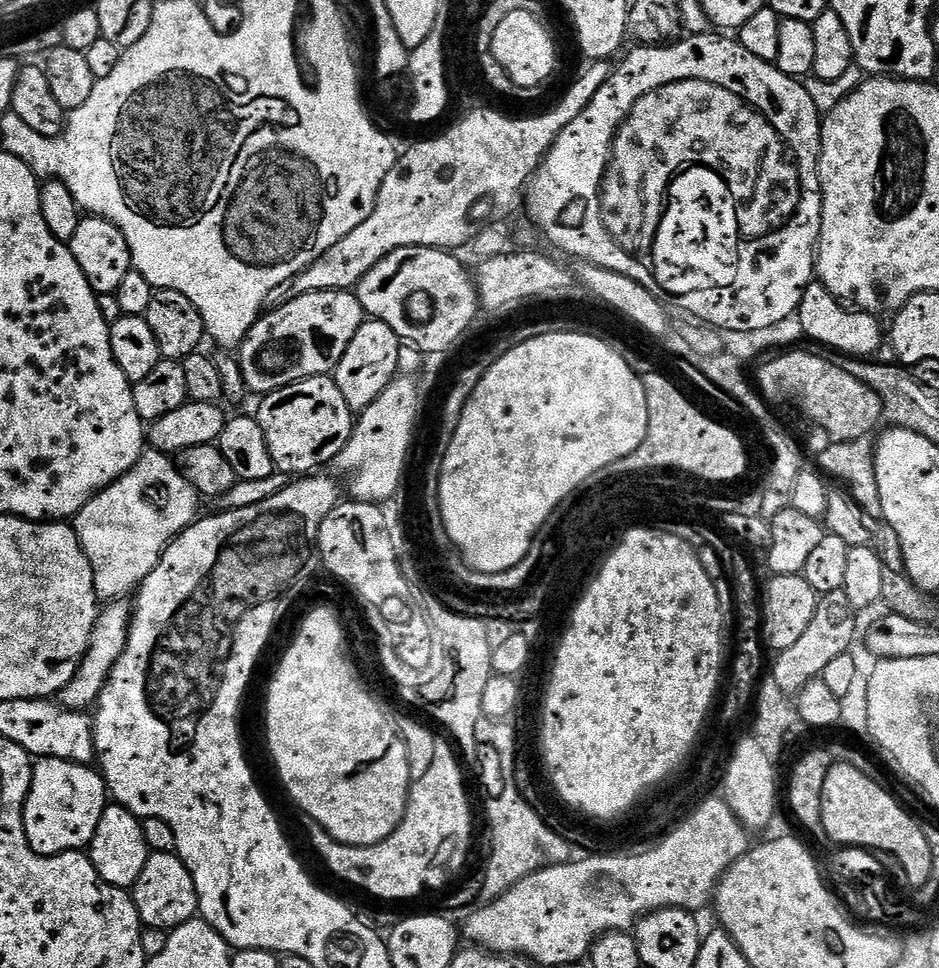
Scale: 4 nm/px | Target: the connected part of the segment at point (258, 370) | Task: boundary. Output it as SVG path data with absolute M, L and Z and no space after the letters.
M355 291L315 292L285 299L281 308L265 311L238 349L244 386L249 393L267 394L299 380L335 373L350 338L366 315Z

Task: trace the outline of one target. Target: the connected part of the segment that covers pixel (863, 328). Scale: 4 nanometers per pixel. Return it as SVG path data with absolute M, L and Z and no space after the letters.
M813 282L806 286L800 299L798 321L800 328L821 349L833 348L836 352L845 352L848 358L872 358L880 347L886 344L886 328L880 325L881 317L874 312L853 310L847 303L837 300L826 286Z

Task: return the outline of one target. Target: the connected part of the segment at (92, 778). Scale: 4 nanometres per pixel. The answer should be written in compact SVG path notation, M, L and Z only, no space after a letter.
M53 756L37 759L32 770L32 785L24 803L24 829L28 844L39 856L57 856L63 852L87 849L94 838L94 830L98 830L98 818L102 818L102 810L109 803L108 787L95 767Z

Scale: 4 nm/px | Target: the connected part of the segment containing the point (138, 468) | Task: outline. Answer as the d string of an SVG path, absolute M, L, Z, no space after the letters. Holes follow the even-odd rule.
M155 450L145 451L121 480L115 480L109 488L96 493L74 517L74 527L78 542L82 542L82 550L86 550L86 558L90 558L90 566L94 570L97 597L104 602L131 597L152 573L154 566L158 566L160 556L169 544L184 529L196 523L200 503L202 497L195 486L165 453ZM152 482L164 482L164 494L160 496L164 498L164 506L158 506L158 512L152 510L142 496L146 484L150 486Z

